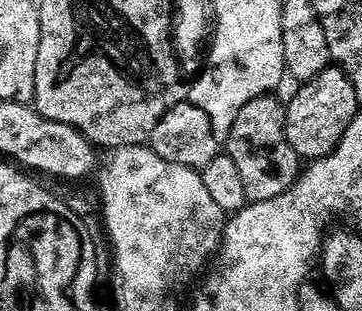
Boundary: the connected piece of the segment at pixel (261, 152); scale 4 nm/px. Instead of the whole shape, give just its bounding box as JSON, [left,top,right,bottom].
[224,93,300,202]

